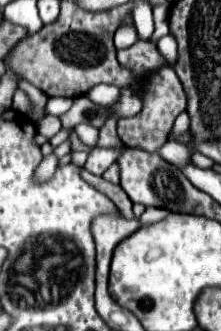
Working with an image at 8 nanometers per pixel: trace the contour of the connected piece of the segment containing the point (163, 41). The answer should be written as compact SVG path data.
M168 33L168 35L160 37L158 47L160 47L160 51L164 51L164 55L168 55L168 63L172 65L176 61L176 39Z

